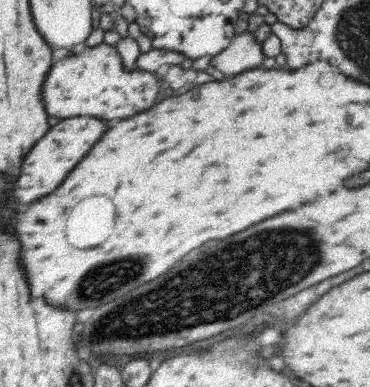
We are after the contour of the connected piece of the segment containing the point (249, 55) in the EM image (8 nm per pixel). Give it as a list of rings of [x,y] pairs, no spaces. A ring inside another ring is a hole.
[[[245,31],[234,36],[228,48],[213,55],[210,66],[214,66],[225,76],[235,76],[235,74],[258,68],[264,58],[261,45],[255,41],[253,34]]]

